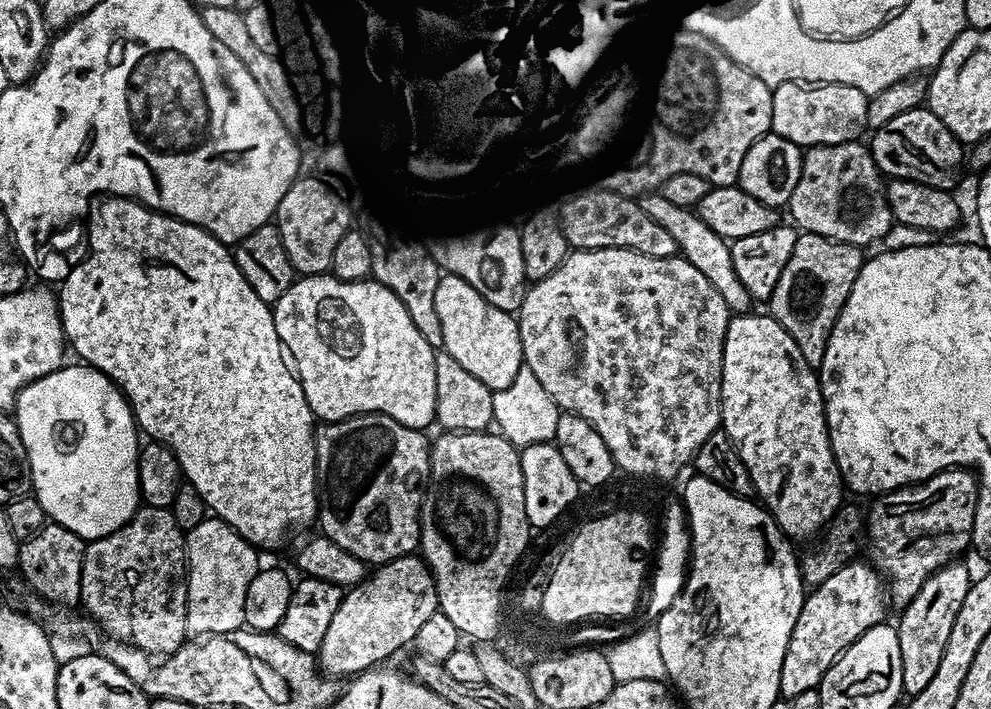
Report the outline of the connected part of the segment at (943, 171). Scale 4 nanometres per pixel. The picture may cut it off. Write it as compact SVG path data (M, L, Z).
M926 106L906 110L906 114L890 118L886 126L875 129L871 135L872 157L885 177L922 182L926 186L952 192L960 180L964 164L966 168L965 145L948 129L946 122Z

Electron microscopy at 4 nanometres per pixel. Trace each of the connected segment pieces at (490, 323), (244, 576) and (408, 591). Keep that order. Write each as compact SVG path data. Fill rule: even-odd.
M451 274L441 275L438 291L434 294L434 306L438 309L438 322L442 322L443 351L448 352L450 358L455 358L464 369L470 370L470 374L474 374L474 378L478 378L478 382L491 392L506 390L514 378L518 378L518 370L525 367L519 319L513 313L498 310L498 306L490 306L490 302L486 302L474 286Z
M205 518L186 533L188 554L188 631L197 637L221 636L245 627L246 590L262 567L257 549L226 522Z
M419 555L394 558L389 564L381 564L376 572L367 575L359 584L353 584L345 591L337 613L330 620L330 627L326 630L326 638L318 653L318 667L329 678L355 678L361 672L369 671L383 665L399 648L404 648L413 643L418 634L418 629L430 619L440 607L436 583L432 571Z

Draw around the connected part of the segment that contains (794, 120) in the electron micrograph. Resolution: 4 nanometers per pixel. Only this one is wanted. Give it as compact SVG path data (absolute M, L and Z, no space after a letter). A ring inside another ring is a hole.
M786 82L772 89L771 131L804 150L860 140L868 128L869 99L858 86Z

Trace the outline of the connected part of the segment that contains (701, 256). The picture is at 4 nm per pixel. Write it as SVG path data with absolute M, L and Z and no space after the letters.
M663 194L646 196L642 207L646 214L650 214L650 218L654 218L654 222L658 222L658 226L662 226L662 230L666 230L666 234L670 234L670 238L674 238L683 259L698 266L698 270L702 270L702 274L709 278L711 284L722 295L731 313L744 314L751 309L750 306L753 307L754 301L749 291L742 285L733 268L731 245L714 233L714 230L710 230L693 209L674 206L674 202L667 200Z

